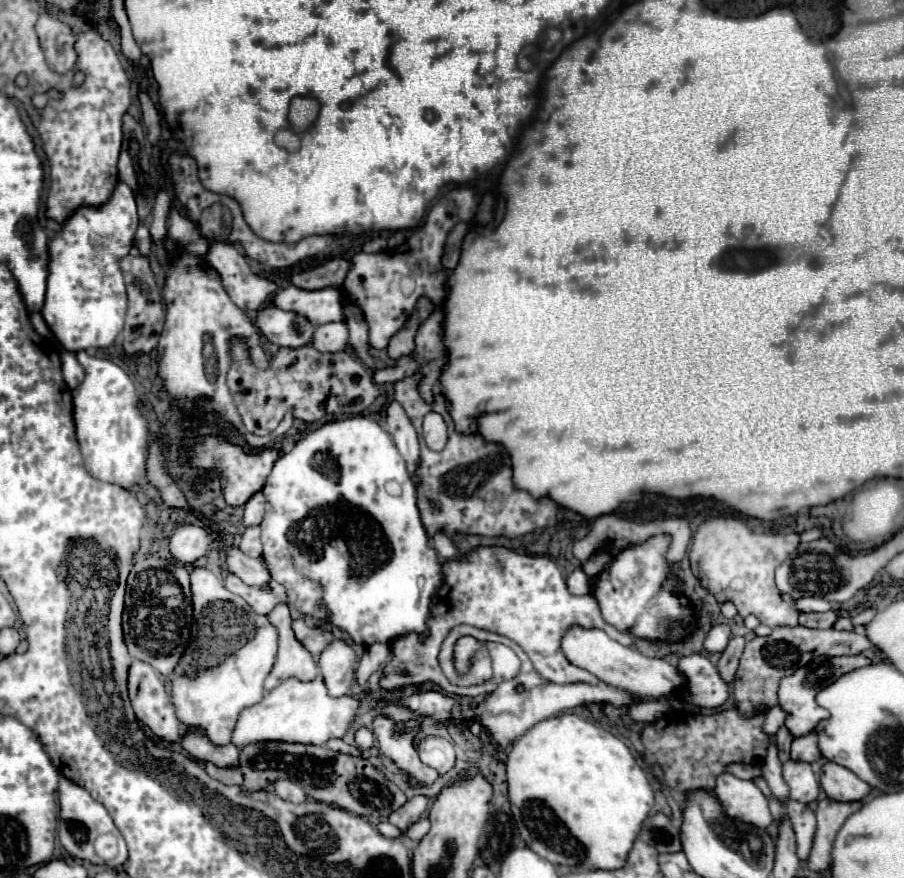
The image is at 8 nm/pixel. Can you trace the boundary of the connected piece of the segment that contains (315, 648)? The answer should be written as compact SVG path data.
M296 611L292 613L292 631L296 633L296 639L300 641L300 645L304 645L304 649L308 649L312 653L312 657L316 657L316 659L332 641L330 633L322 633L320 629L310 627L306 623L306 619L300 617Z

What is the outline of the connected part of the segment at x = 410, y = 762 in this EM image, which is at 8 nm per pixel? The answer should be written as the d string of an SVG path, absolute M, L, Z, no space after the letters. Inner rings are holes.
M388 717L374 719L374 733L378 735L378 745L386 757L390 757L400 769L406 769L416 785L428 785L438 779L436 769L426 767L414 749L414 739L418 733L418 719L396 725Z

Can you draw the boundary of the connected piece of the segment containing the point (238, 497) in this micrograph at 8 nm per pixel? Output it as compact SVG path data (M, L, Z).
M206 437L204 443L194 447L194 457L192 465L204 467L204 469L214 469L210 475L222 475L230 481L230 505L244 505L256 491L260 491L272 471L272 465L276 463L278 453L274 449L264 449L260 453L246 453L242 447L230 445L226 439L220 437Z

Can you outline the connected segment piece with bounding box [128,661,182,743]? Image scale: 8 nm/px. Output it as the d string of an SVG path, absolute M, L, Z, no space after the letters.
M134 661L130 665L130 677L128 677L128 691L130 691L130 701L132 701L132 709L138 717L140 723L144 723L146 727L150 727L150 731L168 741L168 743L176 743L180 741L180 733L182 733L182 725L178 723L176 715L174 715L174 707L170 703L170 695L166 691L166 685L160 677L160 673L156 673L156 669L152 669L152 665L144 663L144 661Z

